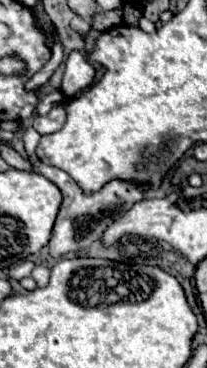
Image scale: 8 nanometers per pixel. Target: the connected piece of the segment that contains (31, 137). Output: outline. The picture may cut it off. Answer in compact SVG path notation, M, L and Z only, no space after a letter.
M27 127L25 129L25 135L23 135L23 141L25 141L25 151L27 151L27 159L31 161L31 171L35 171L37 175L43 175L47 177L49 181L53 181L61 195L63 195L63 203L61 203L61 209L59 209L59 215L57 215L57 221L53 225L53 233L51 233L51 239L49 239L49 255L53 259L59 259L67 253L75 253L79 249L85 249L89 247L91 243L99 241L101 239L101 233L105 231L107 225L111 225L117 217L121 217L125 211L131 209L133 203L141 201L143 199L143 193L145 193L145 187L137 187L133 183L127 183L127 181L119 181L119 179L113 179L109 181L101 191L93 193L93 195L85 195L79 185L61 169L55 169L55 167L49 167L49 165L43 165L37 155L35 155L35 147L39 143L39 133L33 129L33 127Z

